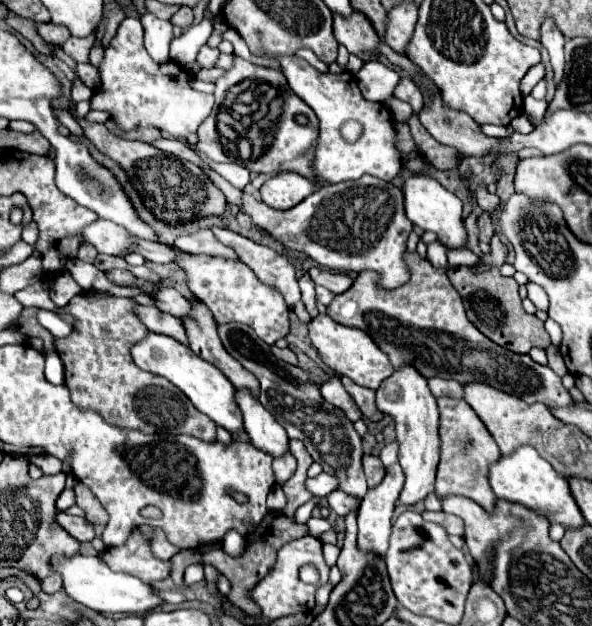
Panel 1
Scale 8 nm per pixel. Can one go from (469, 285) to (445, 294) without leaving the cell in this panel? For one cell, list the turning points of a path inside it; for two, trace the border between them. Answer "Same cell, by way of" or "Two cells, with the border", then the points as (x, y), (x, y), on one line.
Two cells, with the border (447, 271), (450, 282), (462, 297), (468, 320), (486, 338), (495, 342), (498, 346), (513, 352)

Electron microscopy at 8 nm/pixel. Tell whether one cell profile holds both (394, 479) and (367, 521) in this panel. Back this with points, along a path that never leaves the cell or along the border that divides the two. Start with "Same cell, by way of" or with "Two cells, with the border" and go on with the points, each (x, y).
Same cell, by way of (386, 504)

